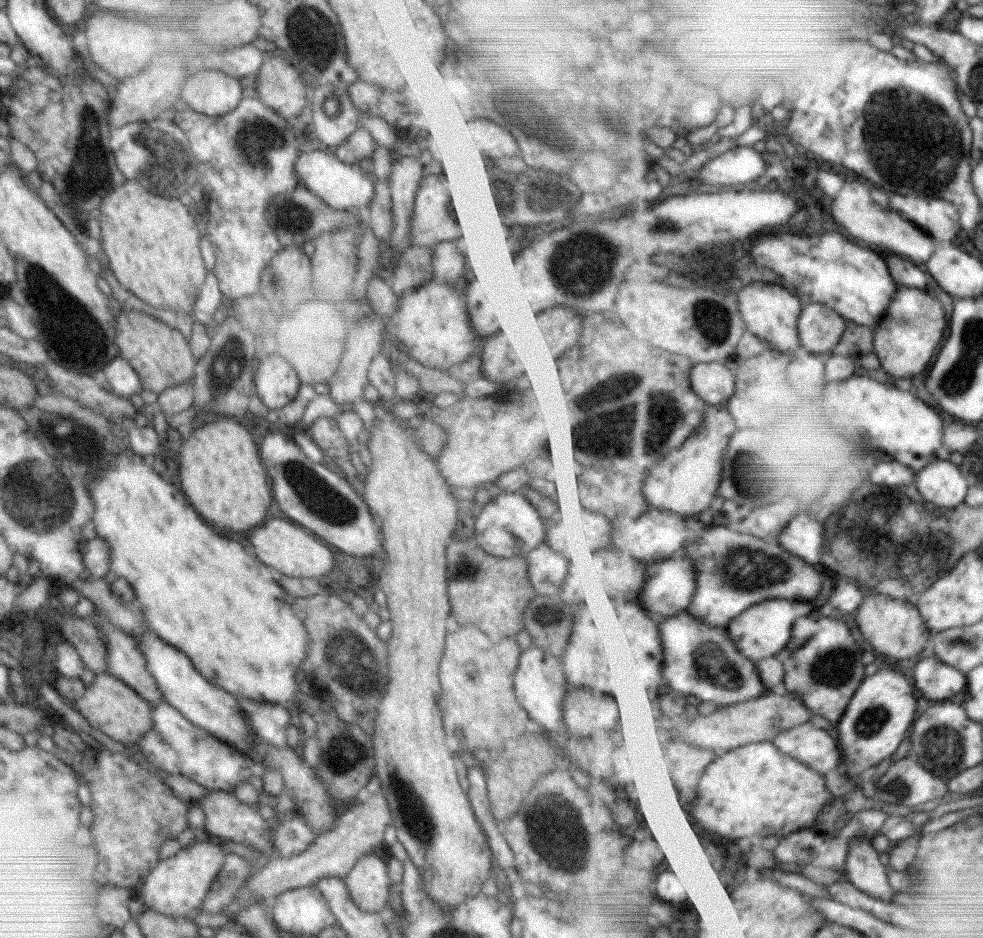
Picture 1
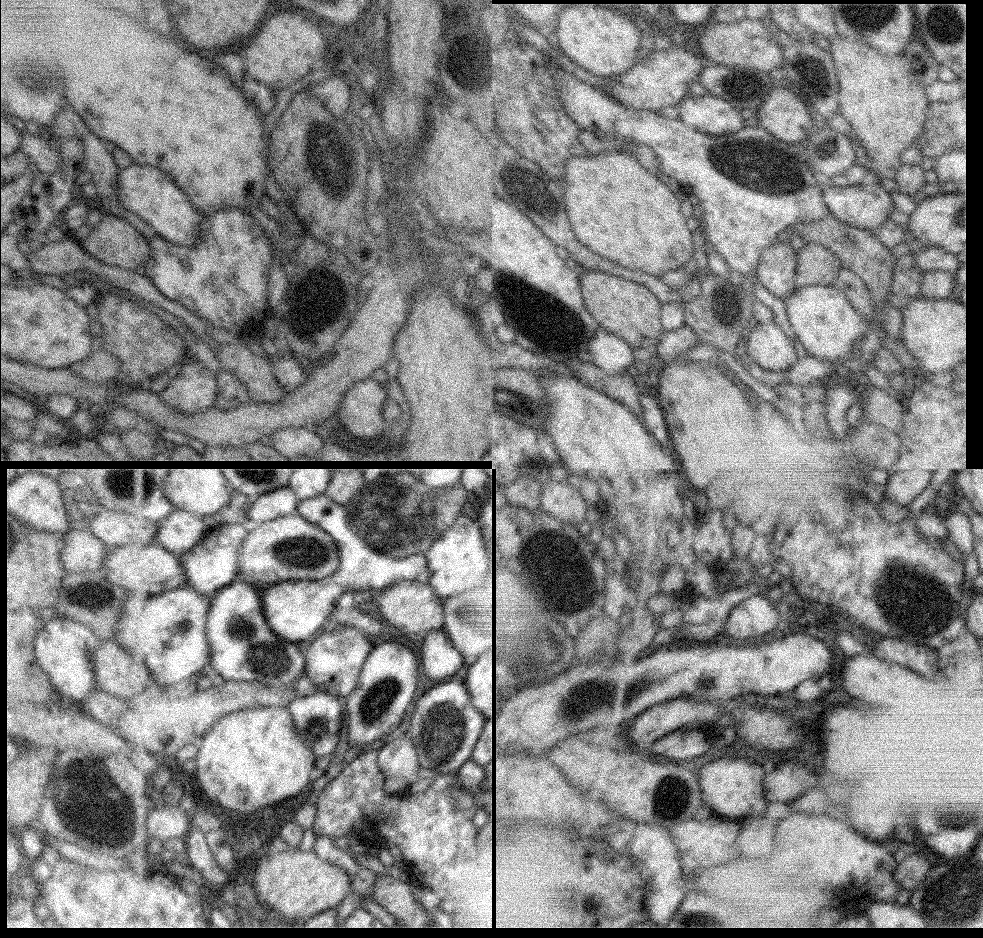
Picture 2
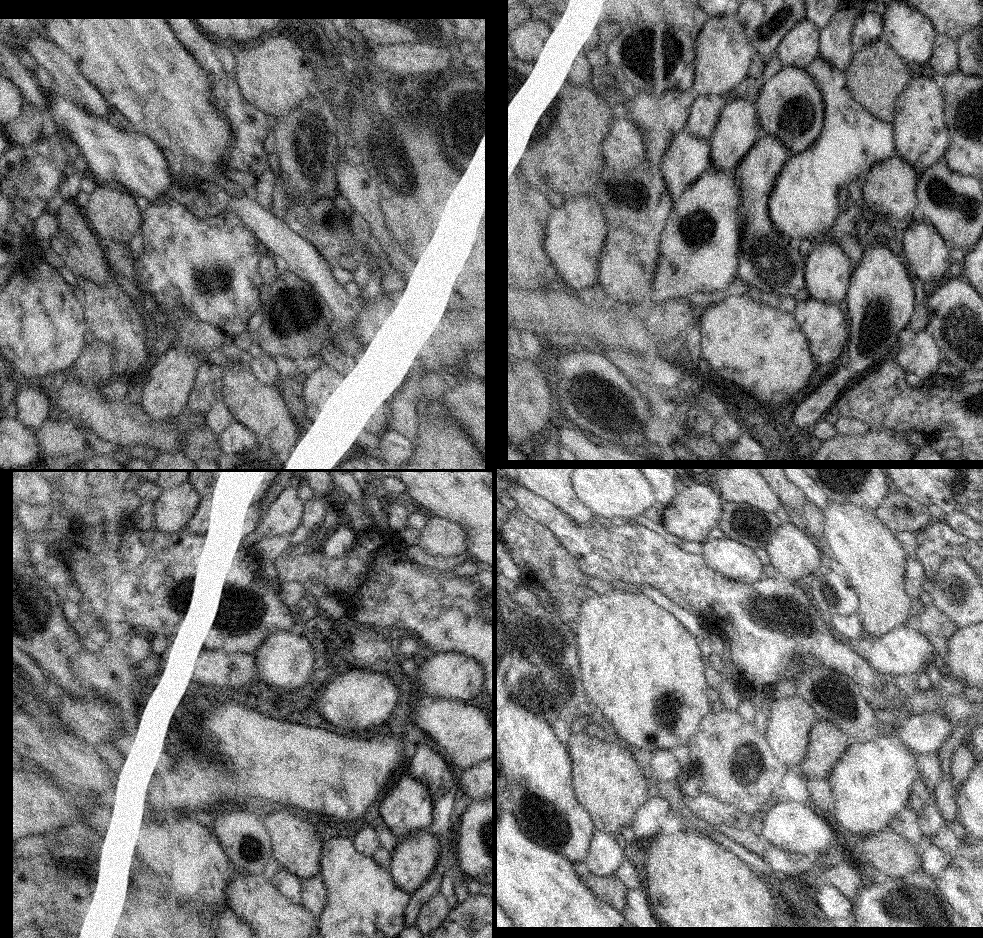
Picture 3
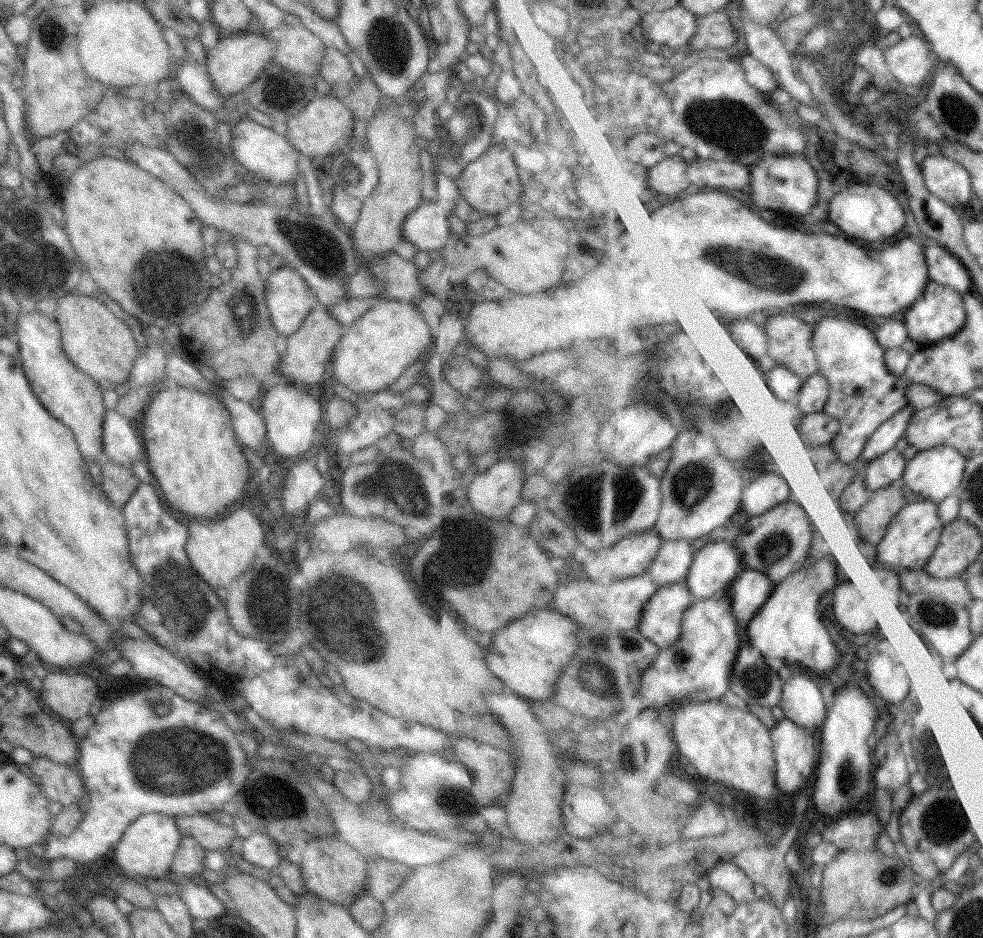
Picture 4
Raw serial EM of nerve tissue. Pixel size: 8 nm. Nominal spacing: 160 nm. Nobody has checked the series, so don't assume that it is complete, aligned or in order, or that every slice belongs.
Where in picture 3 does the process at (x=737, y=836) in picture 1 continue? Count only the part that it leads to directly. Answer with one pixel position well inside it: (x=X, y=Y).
(x=765, y=353)

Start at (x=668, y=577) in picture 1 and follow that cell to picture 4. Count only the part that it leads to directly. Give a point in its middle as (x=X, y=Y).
(x=716, y=568)

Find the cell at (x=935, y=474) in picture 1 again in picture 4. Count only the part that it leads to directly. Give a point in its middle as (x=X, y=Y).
(x=936, y=472)

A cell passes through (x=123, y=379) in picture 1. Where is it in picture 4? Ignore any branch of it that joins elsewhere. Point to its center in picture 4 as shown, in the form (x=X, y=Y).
(x=118, y=443)

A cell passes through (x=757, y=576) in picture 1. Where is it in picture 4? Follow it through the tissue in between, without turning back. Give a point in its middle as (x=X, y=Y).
(x=778, y=540)

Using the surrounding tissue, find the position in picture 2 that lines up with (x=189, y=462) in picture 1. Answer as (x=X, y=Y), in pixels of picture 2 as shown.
(x=687, y=428)

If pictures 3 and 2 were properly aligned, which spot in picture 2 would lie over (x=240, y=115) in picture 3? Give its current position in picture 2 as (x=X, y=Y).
(x=232, y=105)

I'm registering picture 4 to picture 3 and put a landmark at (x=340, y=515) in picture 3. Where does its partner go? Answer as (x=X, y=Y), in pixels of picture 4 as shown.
(x=820, y=29)

